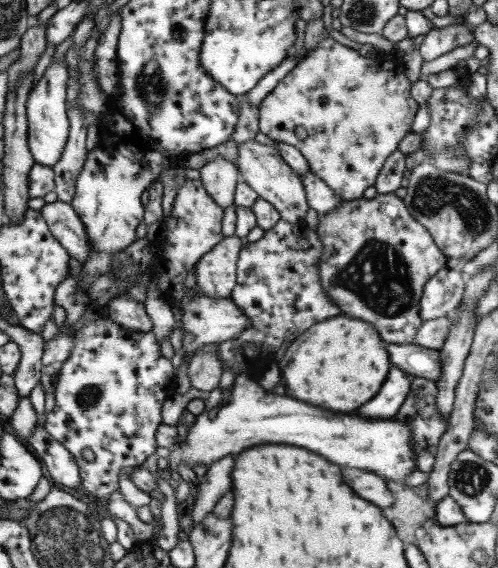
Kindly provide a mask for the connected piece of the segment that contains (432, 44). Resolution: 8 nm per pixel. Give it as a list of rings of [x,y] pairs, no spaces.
[[[459,23],[439,29],[434,28],[426,34],[419,53],[424,61],[429,62],[473,41],[475,36],[468,25]]]

